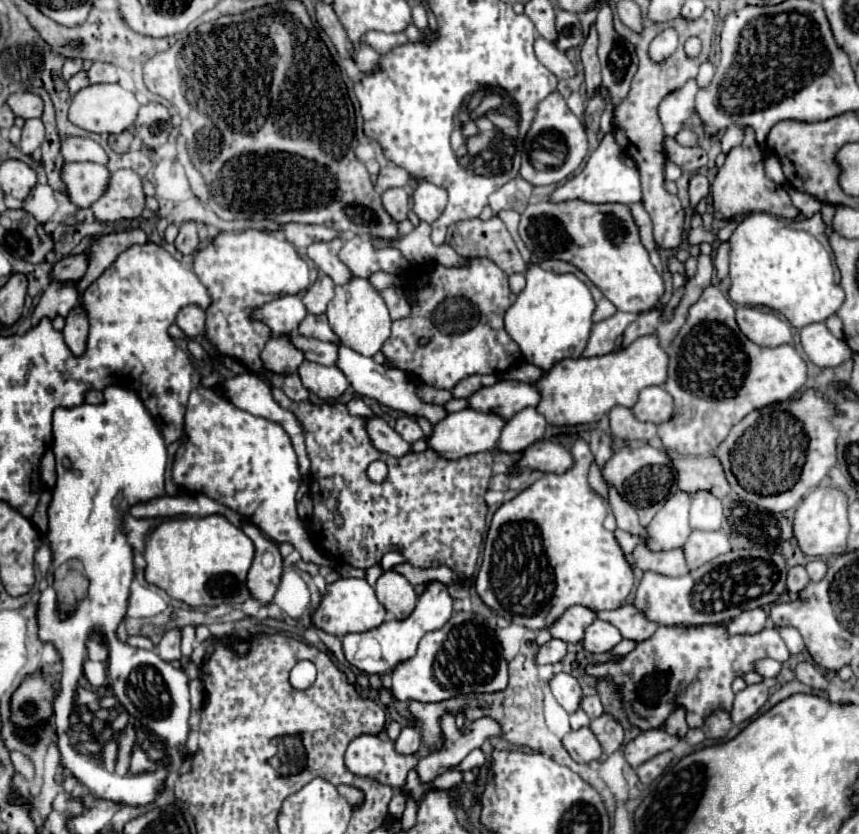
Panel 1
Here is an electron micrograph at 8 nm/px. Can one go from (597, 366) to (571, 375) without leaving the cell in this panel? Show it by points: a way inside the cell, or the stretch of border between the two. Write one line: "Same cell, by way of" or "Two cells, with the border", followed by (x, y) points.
Same cell, by way of (584, 366)

